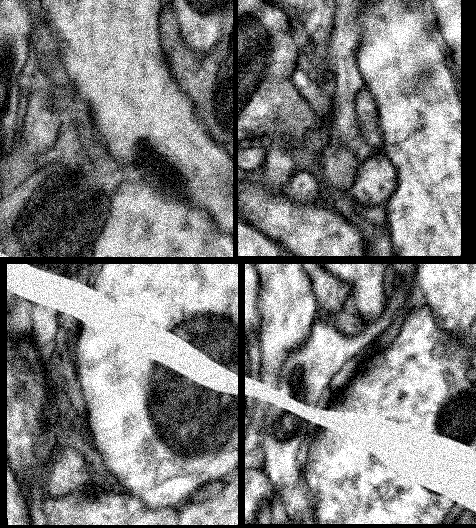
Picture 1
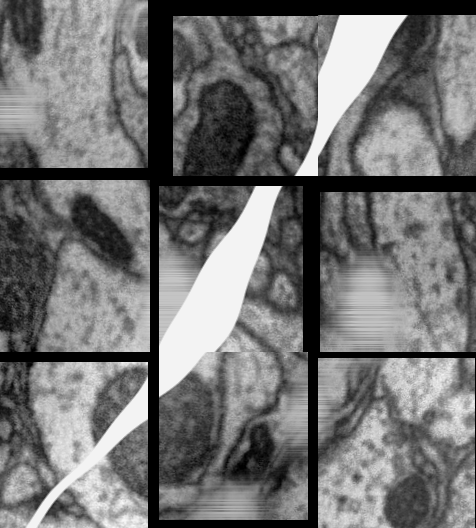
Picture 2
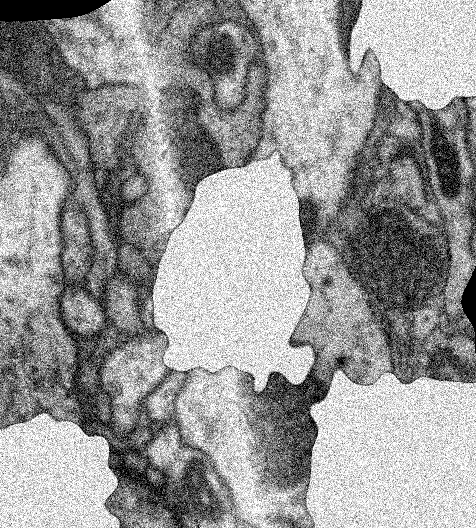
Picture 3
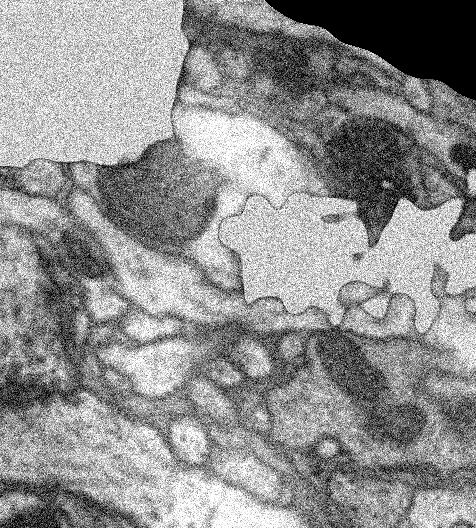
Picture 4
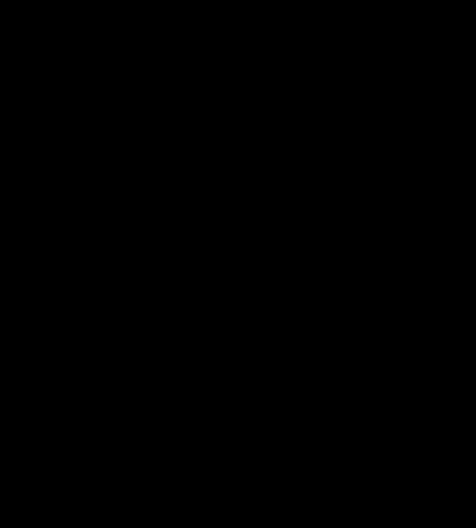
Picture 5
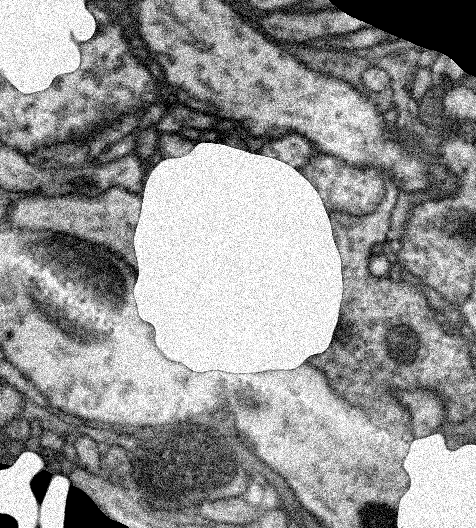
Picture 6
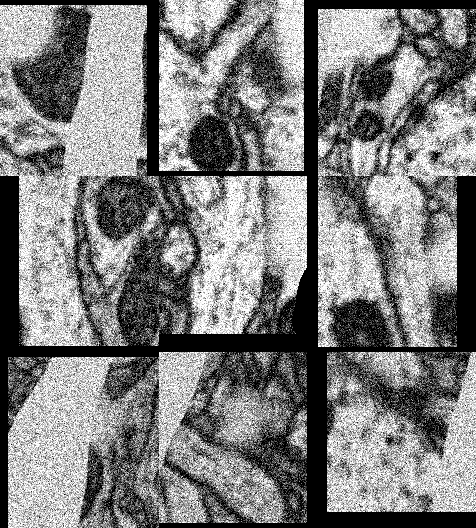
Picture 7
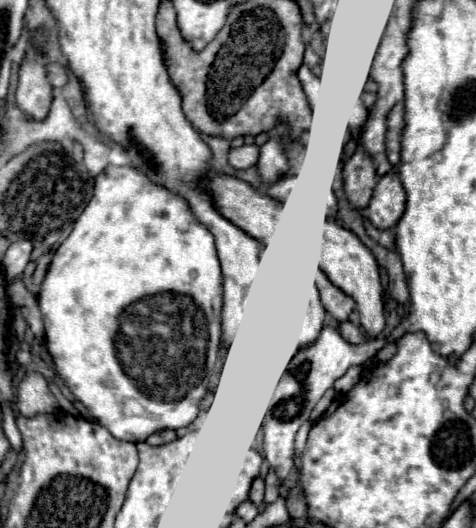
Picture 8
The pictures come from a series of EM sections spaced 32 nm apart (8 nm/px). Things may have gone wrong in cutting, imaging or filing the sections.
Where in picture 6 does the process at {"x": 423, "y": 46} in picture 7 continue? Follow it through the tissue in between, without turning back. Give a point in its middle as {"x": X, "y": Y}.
{"x": 145, "y": 142}

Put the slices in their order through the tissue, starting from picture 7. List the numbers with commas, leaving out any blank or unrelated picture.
7, 8, 1, 2, 3, 4, 6

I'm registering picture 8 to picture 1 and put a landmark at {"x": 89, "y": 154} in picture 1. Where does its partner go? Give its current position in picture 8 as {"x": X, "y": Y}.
{"x": 80, "y": 135}

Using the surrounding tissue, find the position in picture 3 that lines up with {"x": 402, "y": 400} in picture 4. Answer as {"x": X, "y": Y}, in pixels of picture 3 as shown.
{"x": 201, "y": 114}

